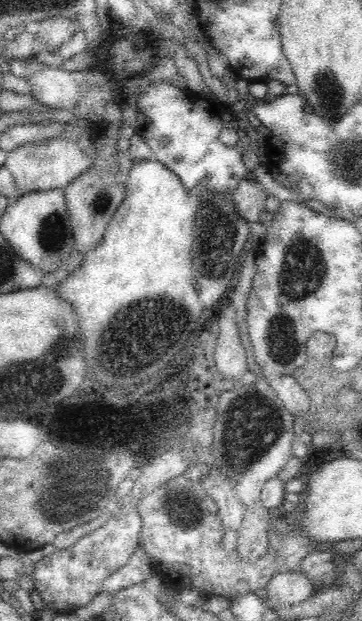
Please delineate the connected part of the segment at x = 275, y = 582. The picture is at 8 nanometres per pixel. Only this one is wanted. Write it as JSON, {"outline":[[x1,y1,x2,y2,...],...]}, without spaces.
{"outline":[[299,569,278,573,267,583,267,596,271,605,296,605,308,599,315,591,312,580]]}

